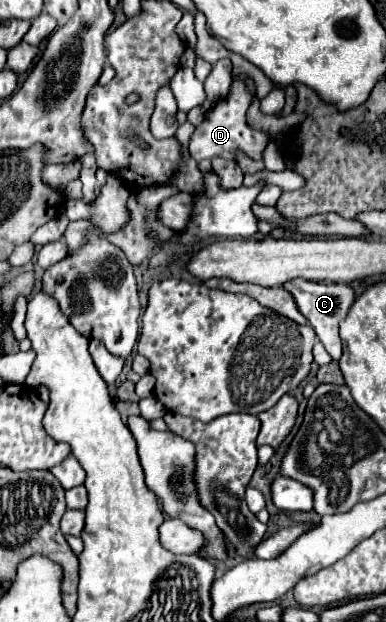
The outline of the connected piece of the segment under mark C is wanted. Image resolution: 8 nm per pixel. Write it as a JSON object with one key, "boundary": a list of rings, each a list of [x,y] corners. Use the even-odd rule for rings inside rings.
{"boundary":[[[293,278],[289,282],[285,282],[283,286],[297,302],[299,312],[307,318],[309,326],[315,330],[315,334],[319,336],[319,340],[323,342],[325,350],[331,354],[331,358],[337,362],[341,358],[341,338],[339,338],[339,322],[345,318],[345,314],[349,312],[353,300],[355,300],[355,292],[349,286],[341,286],[341,284],[323,284],[323,282],[311,282],[311,280],[303,280],[303,278]]]}

